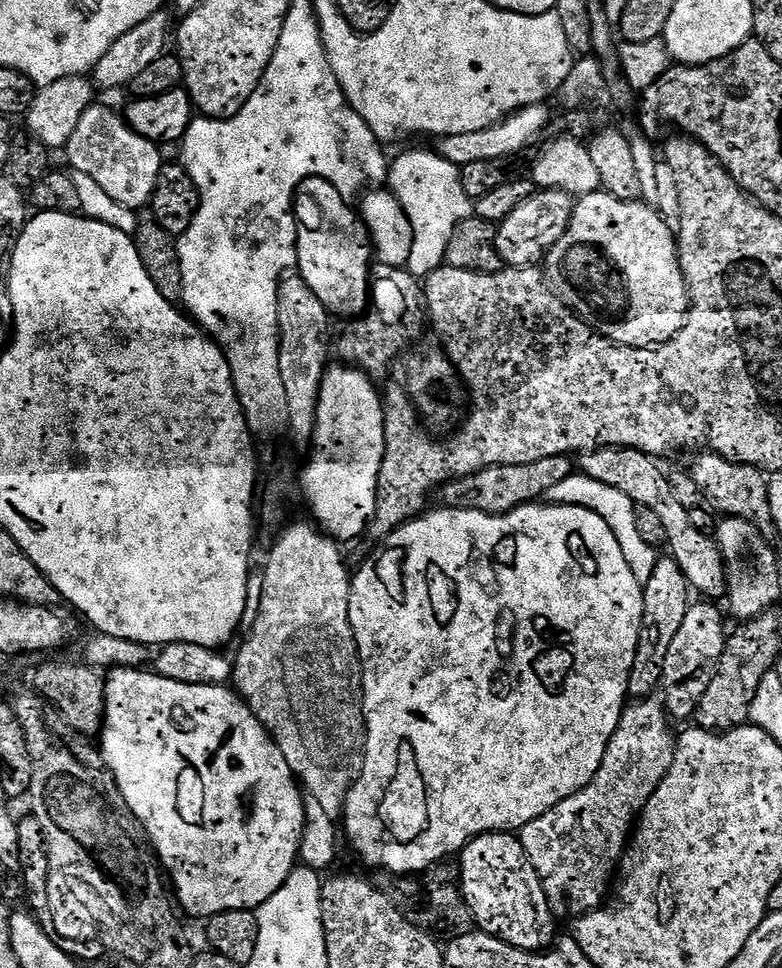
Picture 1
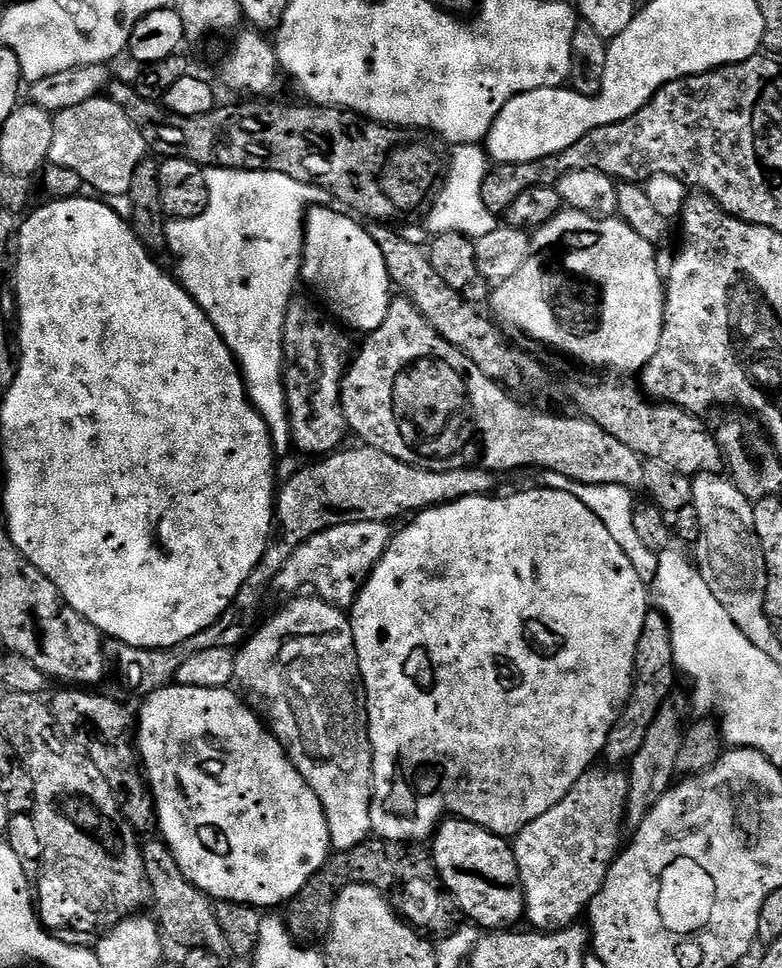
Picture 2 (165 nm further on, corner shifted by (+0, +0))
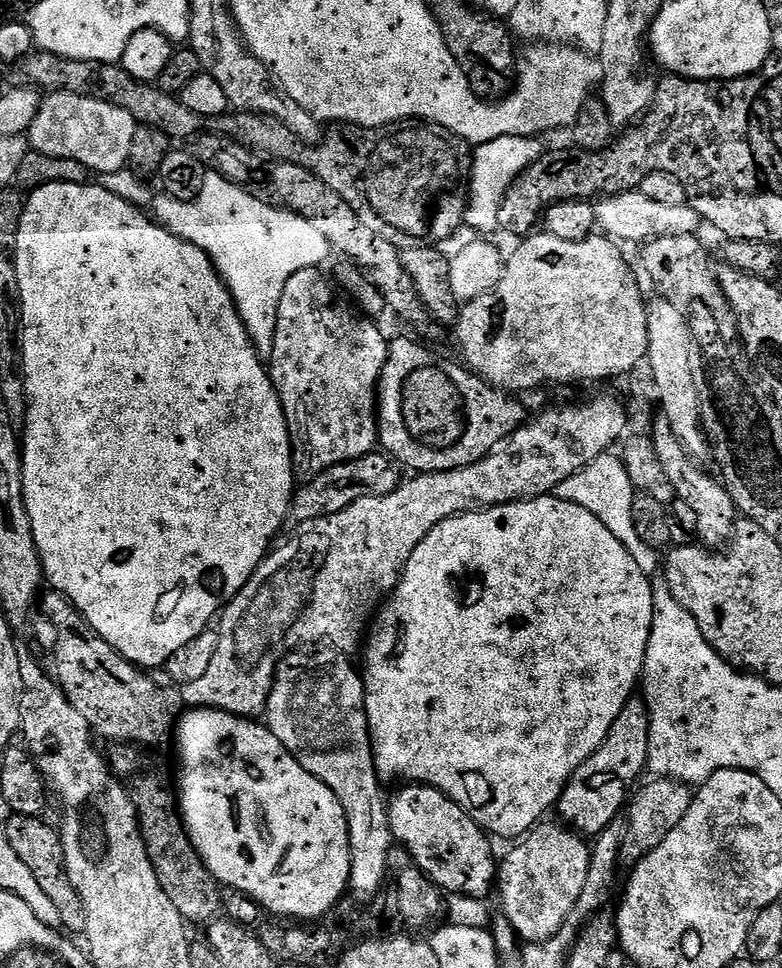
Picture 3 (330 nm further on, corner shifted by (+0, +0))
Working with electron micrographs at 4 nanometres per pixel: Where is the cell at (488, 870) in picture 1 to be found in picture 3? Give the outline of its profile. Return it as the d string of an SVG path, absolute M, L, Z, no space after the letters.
M409 783L387 801L393 841L412 855L411 863L445 893L484 896L498 880L498 856L492 853L489 833L475 824L446 794L429 784Z

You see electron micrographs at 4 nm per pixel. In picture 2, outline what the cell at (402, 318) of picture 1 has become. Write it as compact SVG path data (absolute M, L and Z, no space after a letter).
M400 294L395 297L391 301L389 306L389 313L386 316L386 320L379 326L378 329L373 332L367 333L363 337L364 345L359 345L358 351L355 353L354 359L349 363L348 370L344 374L344 381L340 384L340 401L342 402L342 410L346 414L346 422L348 423L348 427L350 429L351 435L353 437L357 436L359 443L361 445L367 446L369 448L377 448L378 450L382 450L382 454L390 454L390 458L398 458L402 462L406 462L410 466L418 466L419 468L425 468L426 470L434 470L435 472L445 472L446 470L462 470L463 468L485 468L488 472L494 472L497 474L503 474L503 472L516 472L519 468L540 468L539 470L543 470L544 472L557 472L558 474L566 474L566 478L574 478L574 482L582 482L583 484L593 484L594 486L618 486L619 484L623 486L623 488L627 488L629 490L637 490L636 488L643 489L645 487L646 481L644 479L644 457L638 455L634 450L630 450L630 446L626 446L623 442L618 442L618 438L613 438L612 435L606 434L606 430L602 430L602 426L598 426L592 420L586 420L583 416L579 414L571 414L572 416L555 416L552 412L539 412L538 409L532 408L528 409L526 405L523 404L520 400L515 400L513 393L509 391L509 389L505 388L502 384L494 383L490 378L486 378L486 374L482 374L482 370L478 370L478 366L474 364L470 360L470 358L462 352L462 350L458 350L458 346L454 346L450 342L446 340L430 324L430 322L423 316L420 312L418 306L414 304L412 300L409 300L407 296Z

